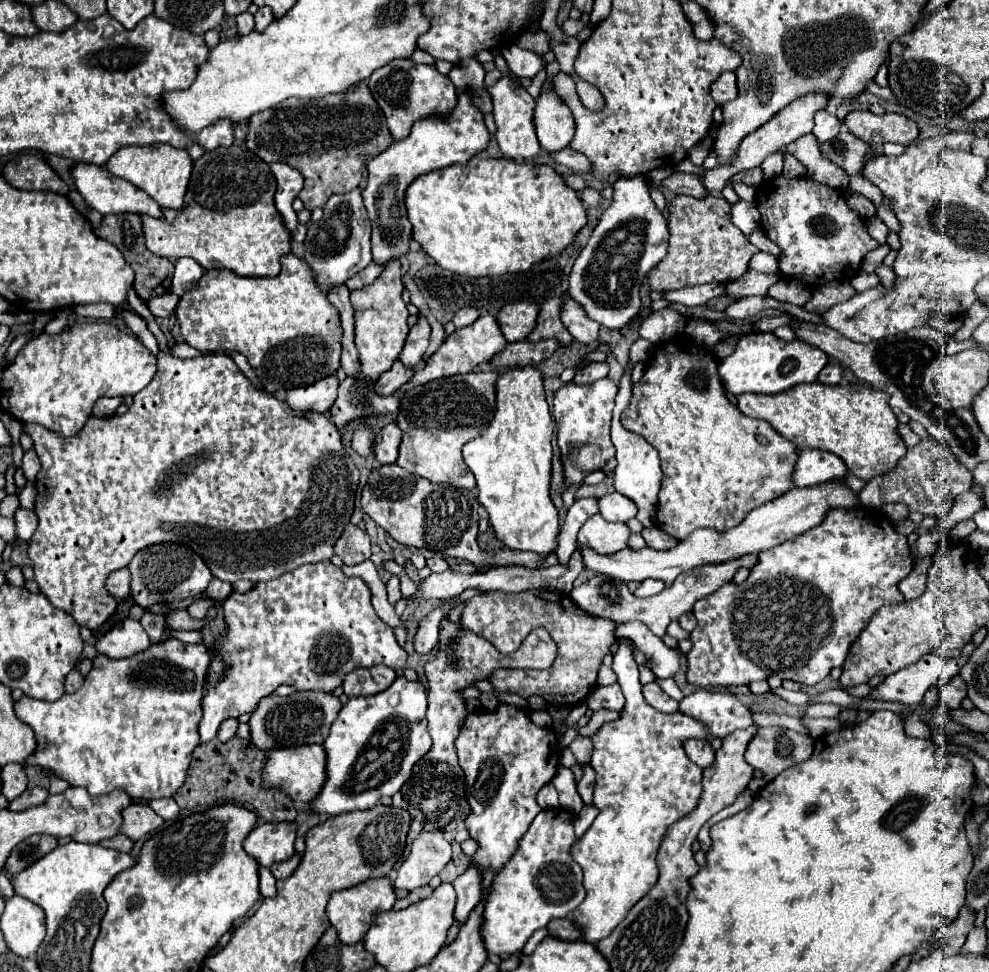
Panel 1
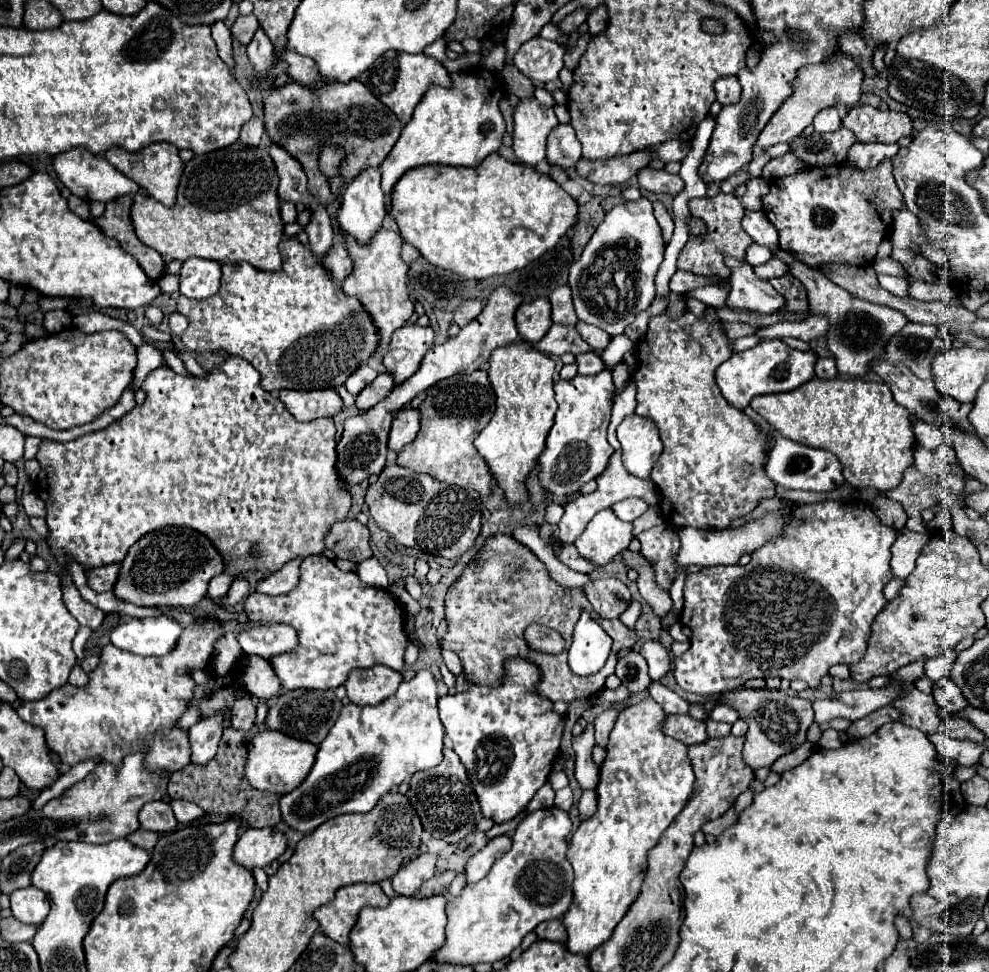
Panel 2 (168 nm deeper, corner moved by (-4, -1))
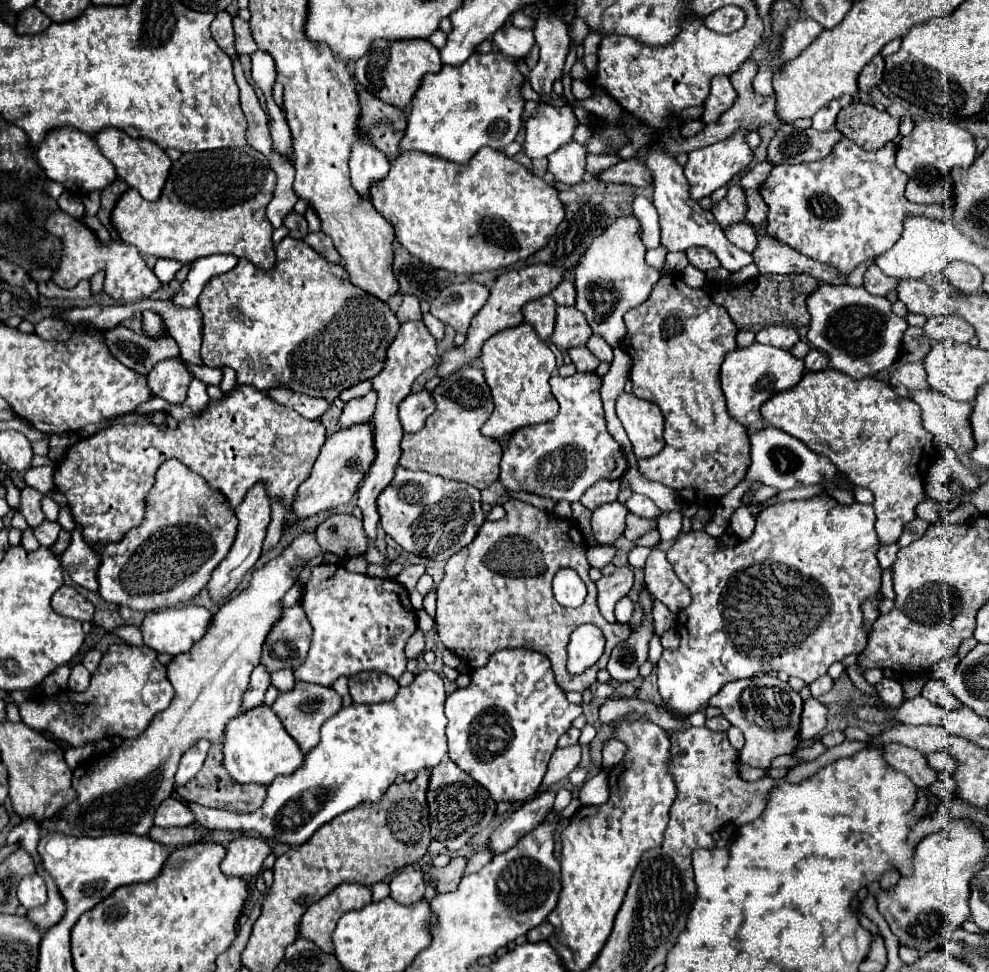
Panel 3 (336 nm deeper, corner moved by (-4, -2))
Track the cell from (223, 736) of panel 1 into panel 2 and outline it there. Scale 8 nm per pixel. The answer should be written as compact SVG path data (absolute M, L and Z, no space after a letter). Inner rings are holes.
M245 694L239 696L235 706L233 706L233 716L231 716L231 726L237 730L251 730L255 726L255 704L253 696Z

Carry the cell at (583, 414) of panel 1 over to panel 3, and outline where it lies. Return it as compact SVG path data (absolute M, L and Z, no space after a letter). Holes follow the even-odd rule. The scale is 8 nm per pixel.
M575 373L571 377L551 377L551 391L559 401L555 419L519 429L507 441L501 459L501 483L509 491L527 491L553 501L579 501L581 495L599 479L619 479L627 461L619 445L607 435L603 405L599 397L601 377L597 373Z

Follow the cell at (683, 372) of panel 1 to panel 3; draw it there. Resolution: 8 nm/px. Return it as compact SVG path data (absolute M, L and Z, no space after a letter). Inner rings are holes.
M679 273L663 275L655 285L655 291L651 291L651 299L627 313L627 335L623 349L633 359L629 375L633 381L633 395L655 403L665 417L665 447L661 453L641 459L639 469L647 479L675 489L685 503L693 503L693 491L701 499L725 497L731 489L745 481L749 469L747 465L751 465L747 429L727 413L725 395L719 381L723 357L737 349L735 335L737 327L727 311L719 307L703 289L687 287Z

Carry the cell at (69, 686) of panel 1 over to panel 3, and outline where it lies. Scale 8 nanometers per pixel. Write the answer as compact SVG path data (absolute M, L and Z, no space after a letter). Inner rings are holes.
M75 665L71 669L71 677L69 677L71 691L85 691L89 687L89 681L91 681L91 673L83 665Z

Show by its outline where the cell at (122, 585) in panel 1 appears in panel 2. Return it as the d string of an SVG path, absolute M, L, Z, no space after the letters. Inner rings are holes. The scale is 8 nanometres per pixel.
M111 564L111 566L99 566L95 570L85 570L85 576L87 576L87 582L91 584L91 588L95 592L107 592L113 588L115 580L117 580L117 574L119 574L119 564Z

